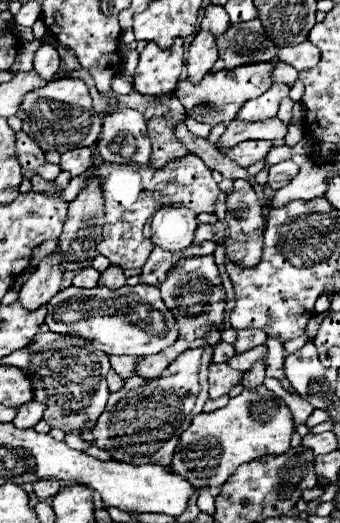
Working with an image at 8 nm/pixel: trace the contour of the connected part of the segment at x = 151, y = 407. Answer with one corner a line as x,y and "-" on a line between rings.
212,328
206,336
206,348
186,350
166,368
160,378
128,378
120,392
110,394
106,410
96,420
96,426
80,432
82,440
90,444
94,442
98,448
110,452
112,460
118,462
136,466
160,464
168,468
178,446
178,436
190,426
192,418
202,412
204,402
208,400
208,369
213,362
215,344
220,342
220,330

